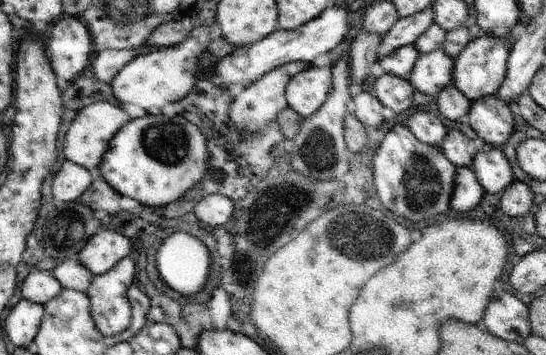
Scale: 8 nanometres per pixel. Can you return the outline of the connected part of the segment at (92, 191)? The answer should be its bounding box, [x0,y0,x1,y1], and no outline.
[77,172,140,215]

